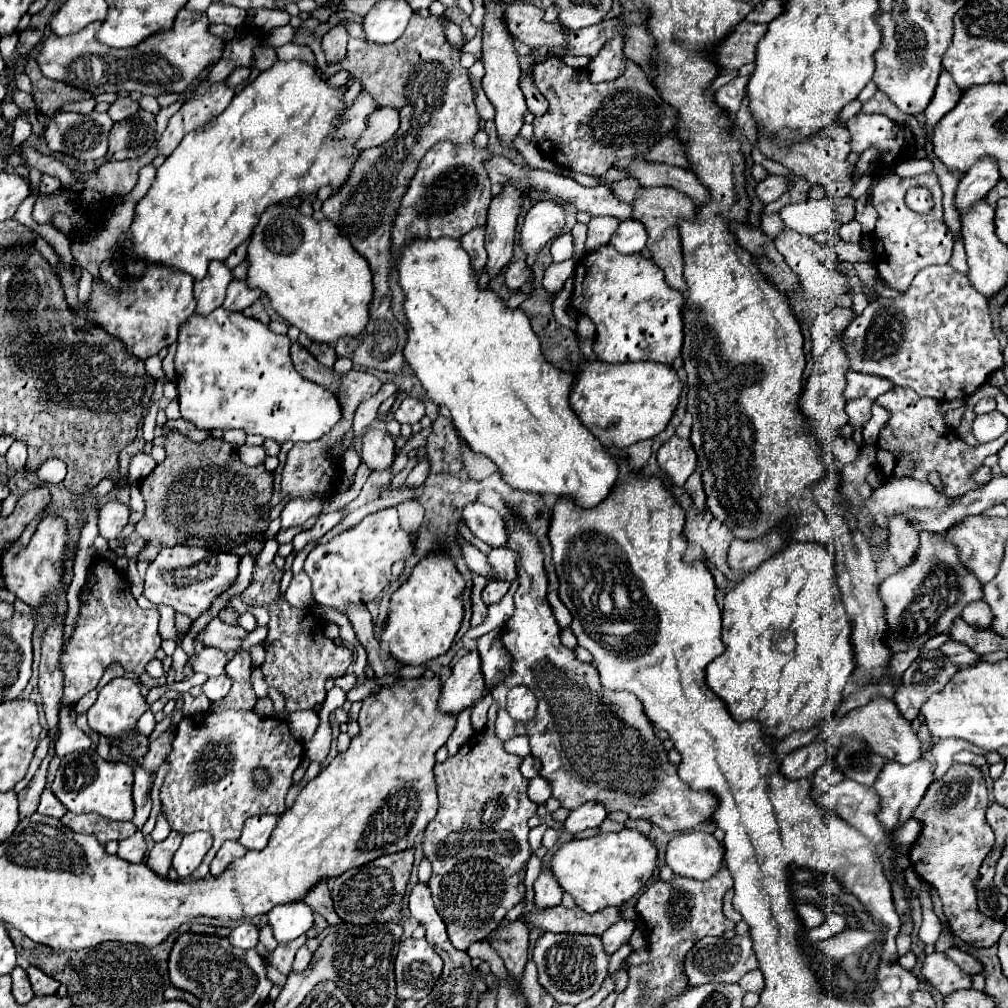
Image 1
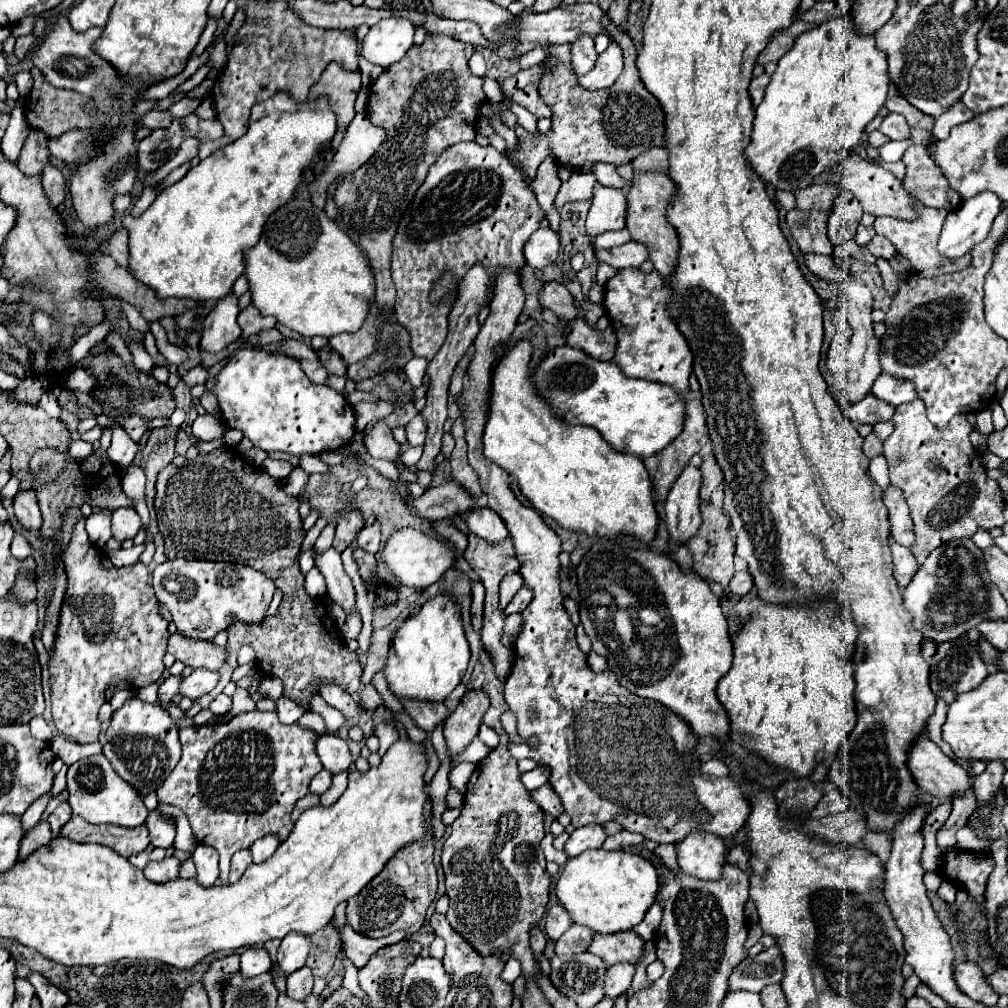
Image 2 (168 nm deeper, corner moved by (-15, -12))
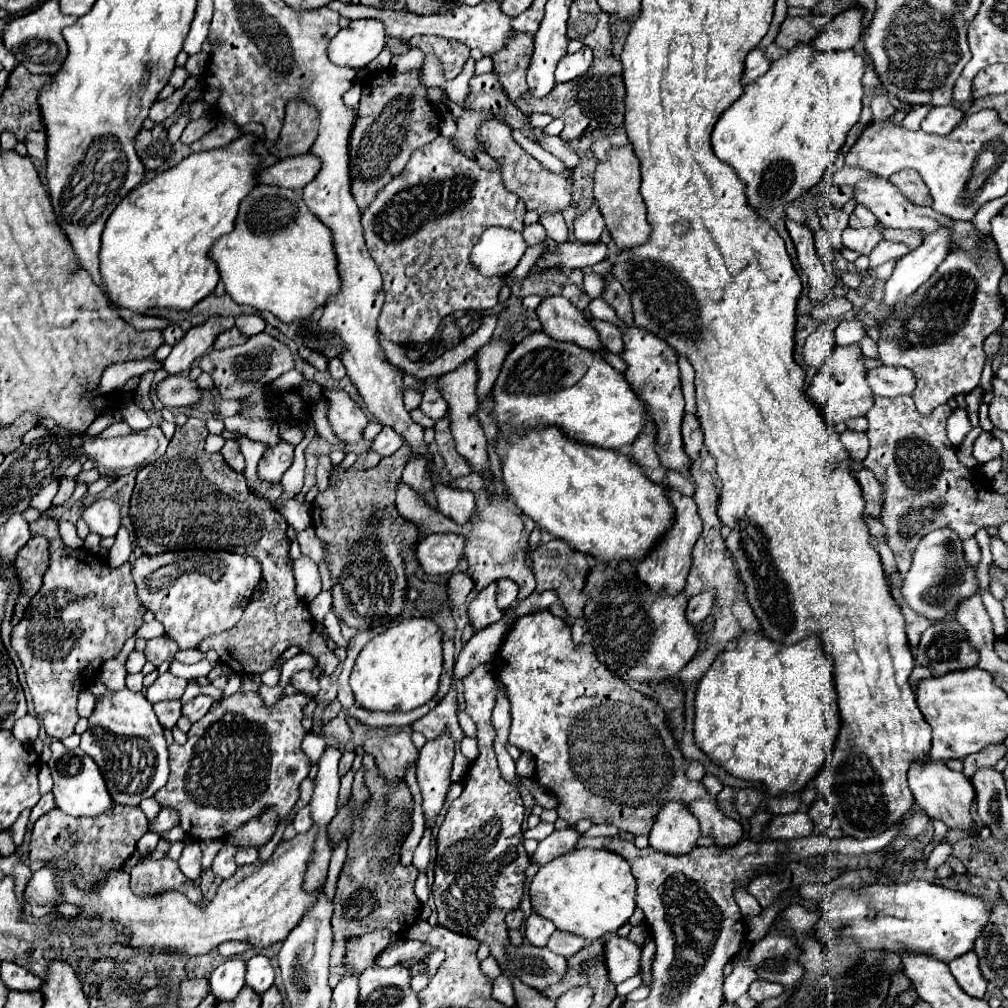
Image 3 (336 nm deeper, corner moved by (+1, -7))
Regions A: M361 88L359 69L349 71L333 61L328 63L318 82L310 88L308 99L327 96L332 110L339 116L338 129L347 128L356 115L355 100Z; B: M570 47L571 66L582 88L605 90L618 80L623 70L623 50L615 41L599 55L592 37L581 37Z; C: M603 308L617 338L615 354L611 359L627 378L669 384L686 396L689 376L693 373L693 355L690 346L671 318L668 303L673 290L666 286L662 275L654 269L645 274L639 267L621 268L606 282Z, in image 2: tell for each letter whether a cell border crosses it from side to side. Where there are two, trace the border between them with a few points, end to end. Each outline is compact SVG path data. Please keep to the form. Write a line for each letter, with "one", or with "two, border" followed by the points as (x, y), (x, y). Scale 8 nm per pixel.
A: one
B: two, border (598, 55), (593, 67), (579, 77)
C: one

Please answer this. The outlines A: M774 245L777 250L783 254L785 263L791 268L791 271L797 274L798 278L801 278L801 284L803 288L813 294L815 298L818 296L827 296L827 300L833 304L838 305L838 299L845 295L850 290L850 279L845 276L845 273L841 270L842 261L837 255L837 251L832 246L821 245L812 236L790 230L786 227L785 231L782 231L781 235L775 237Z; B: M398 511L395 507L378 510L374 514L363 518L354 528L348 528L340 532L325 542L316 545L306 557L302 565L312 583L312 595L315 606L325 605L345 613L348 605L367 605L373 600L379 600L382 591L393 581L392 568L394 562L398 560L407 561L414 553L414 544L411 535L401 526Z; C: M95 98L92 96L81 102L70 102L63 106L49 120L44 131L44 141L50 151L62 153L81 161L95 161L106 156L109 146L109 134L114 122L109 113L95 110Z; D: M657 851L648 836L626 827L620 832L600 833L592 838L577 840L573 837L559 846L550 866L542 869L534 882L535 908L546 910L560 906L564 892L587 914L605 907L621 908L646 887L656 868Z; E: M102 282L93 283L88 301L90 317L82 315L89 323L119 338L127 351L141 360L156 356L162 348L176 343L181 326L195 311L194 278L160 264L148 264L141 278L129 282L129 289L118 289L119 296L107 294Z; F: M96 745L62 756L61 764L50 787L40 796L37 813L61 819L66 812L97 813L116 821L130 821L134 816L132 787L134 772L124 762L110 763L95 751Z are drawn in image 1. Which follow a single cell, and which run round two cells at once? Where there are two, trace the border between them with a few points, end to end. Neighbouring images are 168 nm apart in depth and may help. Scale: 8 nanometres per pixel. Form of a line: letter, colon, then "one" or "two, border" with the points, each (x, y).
A: one
B: one
C: two, border (94, 109), (87, 113), (76, 111), (57, 112)
D: two, border (547, 868), (555, 880), (563, 893)
E: one
F: two, border (50, 787), (55, 797), (68, 810)

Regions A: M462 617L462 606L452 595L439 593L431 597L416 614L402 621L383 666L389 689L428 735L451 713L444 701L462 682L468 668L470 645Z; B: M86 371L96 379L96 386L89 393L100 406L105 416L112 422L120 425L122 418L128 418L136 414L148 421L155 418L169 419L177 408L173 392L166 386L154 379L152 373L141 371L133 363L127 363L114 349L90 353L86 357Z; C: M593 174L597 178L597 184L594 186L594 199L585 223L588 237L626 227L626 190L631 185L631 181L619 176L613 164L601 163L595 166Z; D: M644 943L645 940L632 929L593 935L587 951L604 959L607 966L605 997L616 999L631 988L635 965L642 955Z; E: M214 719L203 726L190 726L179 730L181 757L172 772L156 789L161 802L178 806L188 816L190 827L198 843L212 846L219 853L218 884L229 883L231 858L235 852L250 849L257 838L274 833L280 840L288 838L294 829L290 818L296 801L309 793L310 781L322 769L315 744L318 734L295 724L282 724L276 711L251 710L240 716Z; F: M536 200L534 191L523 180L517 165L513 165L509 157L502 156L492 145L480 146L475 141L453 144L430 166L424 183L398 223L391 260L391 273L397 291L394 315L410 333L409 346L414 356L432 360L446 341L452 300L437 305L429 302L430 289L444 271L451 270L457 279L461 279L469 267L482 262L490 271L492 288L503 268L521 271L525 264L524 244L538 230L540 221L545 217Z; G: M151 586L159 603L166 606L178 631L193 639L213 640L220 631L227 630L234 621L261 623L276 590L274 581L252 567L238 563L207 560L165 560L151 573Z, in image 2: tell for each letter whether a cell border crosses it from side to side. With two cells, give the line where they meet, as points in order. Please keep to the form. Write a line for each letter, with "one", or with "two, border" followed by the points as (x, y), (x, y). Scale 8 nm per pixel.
A: two, border (398, 697), (403, 696), (426, 701), (439, 700), (443, 702)
B: one
C: two, border (597, 183), (611, 187), (625, 190)
D: two, border (634, 965), (627, 961), (617, 961), (607, 967)
E: one
F: one
G: one

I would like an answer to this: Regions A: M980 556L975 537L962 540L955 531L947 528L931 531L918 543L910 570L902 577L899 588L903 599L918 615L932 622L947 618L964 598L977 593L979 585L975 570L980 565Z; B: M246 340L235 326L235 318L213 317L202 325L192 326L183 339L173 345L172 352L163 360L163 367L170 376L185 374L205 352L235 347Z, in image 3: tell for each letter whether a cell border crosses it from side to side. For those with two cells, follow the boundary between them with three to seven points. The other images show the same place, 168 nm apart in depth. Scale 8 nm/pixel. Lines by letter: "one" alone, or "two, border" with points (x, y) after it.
A: two, border (963, 540), (963, 559), (974, 570)
B: two, border (234, 327), (224, 330), (213, 341), (211, 344), (212, 348)

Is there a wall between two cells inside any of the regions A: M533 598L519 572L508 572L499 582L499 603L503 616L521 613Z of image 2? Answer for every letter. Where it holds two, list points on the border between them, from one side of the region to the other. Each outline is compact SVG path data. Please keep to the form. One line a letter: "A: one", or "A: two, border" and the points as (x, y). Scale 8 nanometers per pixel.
A: two, border (524, 586), (509, 600), (503, 611)

